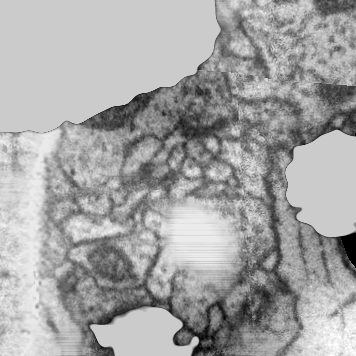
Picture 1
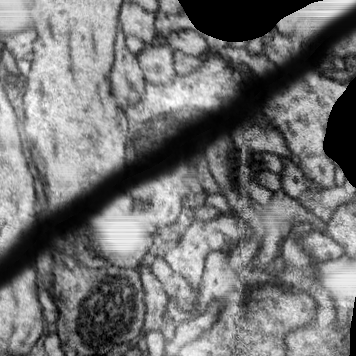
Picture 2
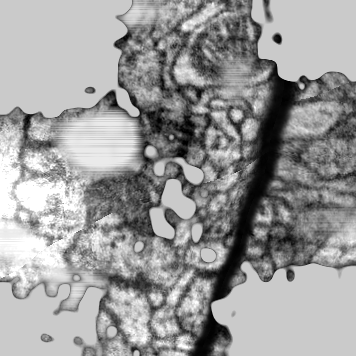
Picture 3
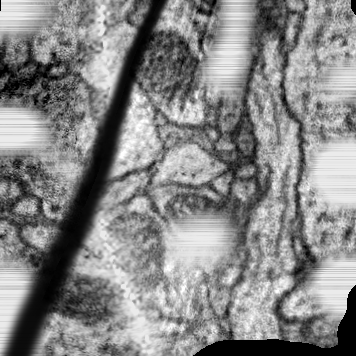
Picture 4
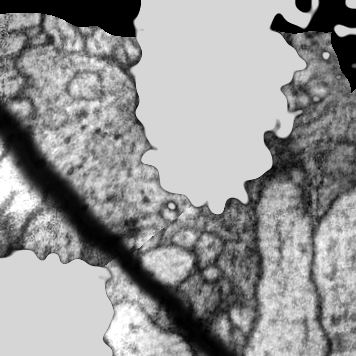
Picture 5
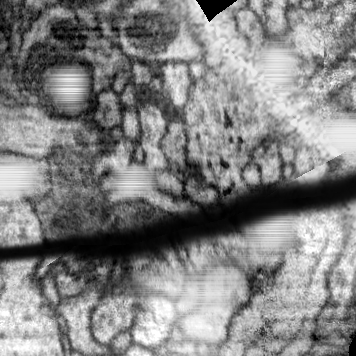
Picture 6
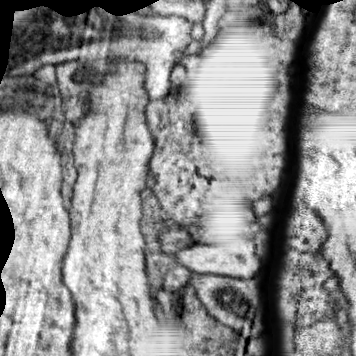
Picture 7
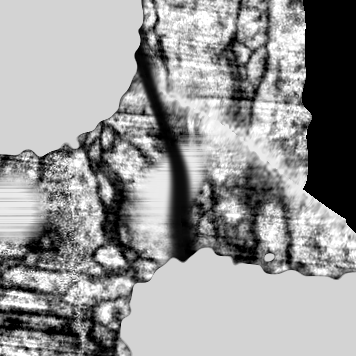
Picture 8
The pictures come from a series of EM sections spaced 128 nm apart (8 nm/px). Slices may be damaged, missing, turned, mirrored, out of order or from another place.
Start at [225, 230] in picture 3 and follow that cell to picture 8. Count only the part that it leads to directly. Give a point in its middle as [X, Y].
[205, 197]

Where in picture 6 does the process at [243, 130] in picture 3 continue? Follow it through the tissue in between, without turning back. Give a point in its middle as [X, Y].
[129, 97]

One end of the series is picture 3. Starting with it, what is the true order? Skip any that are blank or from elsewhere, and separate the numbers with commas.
3, 6, 5, 7, 1, 2, 8, 4

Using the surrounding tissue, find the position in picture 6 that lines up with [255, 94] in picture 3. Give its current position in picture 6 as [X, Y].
[136, 79]

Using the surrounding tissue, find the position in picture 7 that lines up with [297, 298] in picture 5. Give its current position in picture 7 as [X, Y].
[94, 295]

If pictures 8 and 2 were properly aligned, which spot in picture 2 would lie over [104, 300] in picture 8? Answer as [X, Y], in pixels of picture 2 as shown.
[219, 244]

